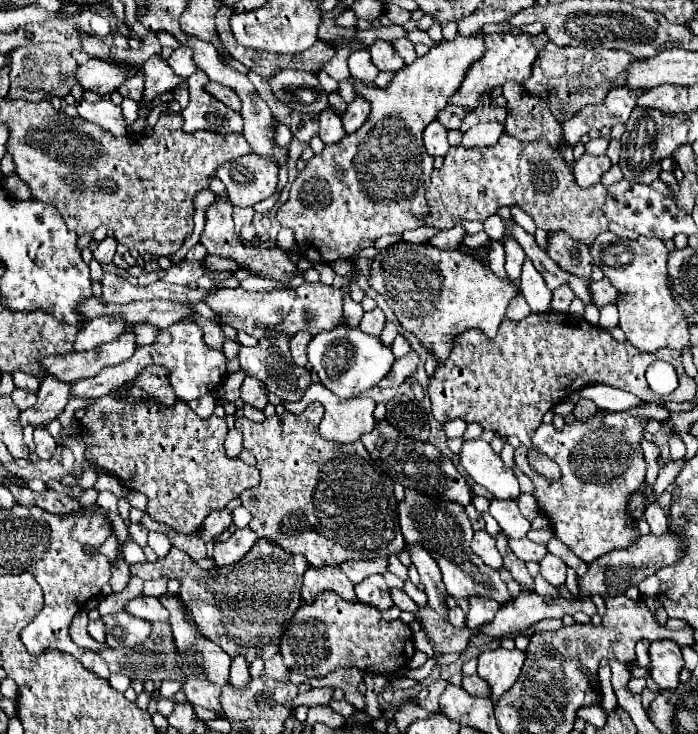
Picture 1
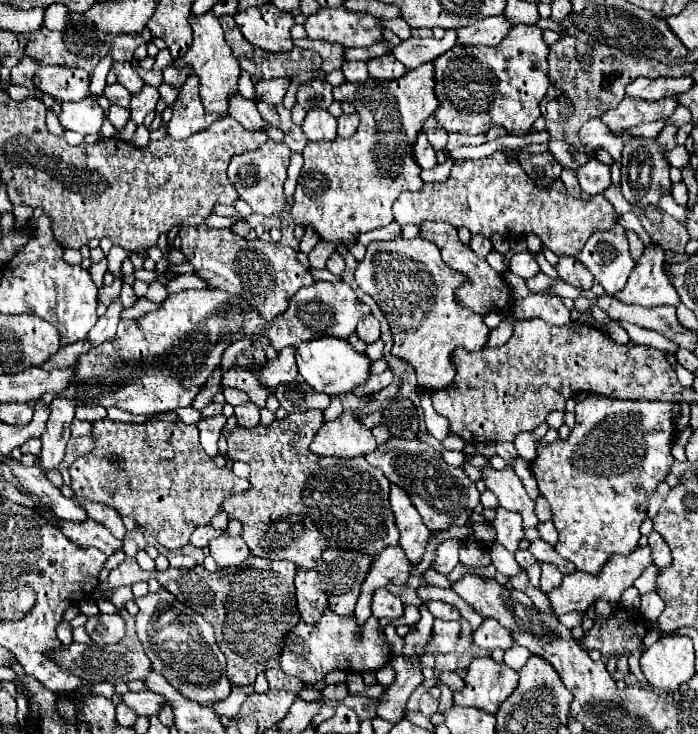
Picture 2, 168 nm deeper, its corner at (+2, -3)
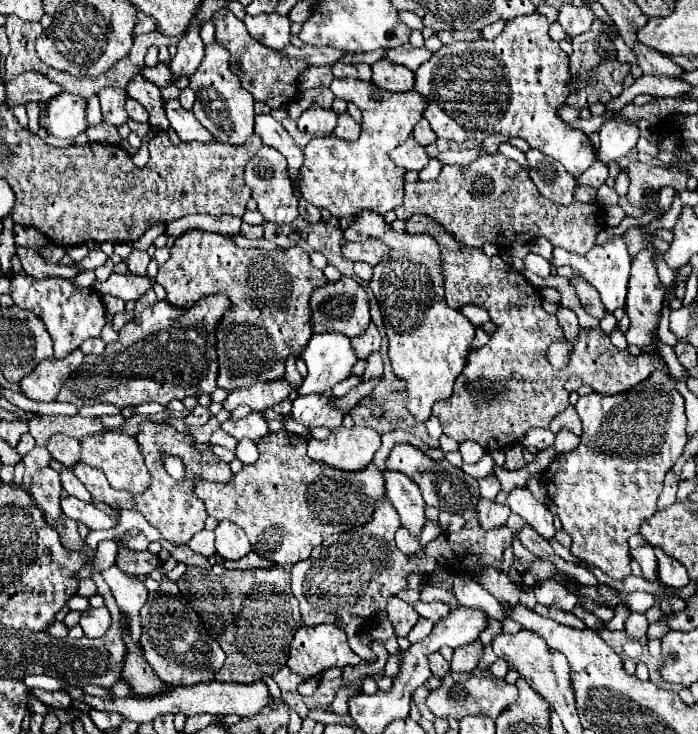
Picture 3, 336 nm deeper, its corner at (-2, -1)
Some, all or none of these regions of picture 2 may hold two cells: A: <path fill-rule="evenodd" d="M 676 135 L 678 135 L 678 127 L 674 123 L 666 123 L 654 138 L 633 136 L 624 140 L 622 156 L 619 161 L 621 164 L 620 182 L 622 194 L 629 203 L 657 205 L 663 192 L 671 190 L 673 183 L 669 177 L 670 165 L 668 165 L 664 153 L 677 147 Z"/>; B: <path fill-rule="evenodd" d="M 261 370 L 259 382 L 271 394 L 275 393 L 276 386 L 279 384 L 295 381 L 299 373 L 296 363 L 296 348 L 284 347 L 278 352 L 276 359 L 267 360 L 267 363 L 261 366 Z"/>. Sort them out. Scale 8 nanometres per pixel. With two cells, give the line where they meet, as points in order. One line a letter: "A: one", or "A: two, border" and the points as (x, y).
A: one
B: one

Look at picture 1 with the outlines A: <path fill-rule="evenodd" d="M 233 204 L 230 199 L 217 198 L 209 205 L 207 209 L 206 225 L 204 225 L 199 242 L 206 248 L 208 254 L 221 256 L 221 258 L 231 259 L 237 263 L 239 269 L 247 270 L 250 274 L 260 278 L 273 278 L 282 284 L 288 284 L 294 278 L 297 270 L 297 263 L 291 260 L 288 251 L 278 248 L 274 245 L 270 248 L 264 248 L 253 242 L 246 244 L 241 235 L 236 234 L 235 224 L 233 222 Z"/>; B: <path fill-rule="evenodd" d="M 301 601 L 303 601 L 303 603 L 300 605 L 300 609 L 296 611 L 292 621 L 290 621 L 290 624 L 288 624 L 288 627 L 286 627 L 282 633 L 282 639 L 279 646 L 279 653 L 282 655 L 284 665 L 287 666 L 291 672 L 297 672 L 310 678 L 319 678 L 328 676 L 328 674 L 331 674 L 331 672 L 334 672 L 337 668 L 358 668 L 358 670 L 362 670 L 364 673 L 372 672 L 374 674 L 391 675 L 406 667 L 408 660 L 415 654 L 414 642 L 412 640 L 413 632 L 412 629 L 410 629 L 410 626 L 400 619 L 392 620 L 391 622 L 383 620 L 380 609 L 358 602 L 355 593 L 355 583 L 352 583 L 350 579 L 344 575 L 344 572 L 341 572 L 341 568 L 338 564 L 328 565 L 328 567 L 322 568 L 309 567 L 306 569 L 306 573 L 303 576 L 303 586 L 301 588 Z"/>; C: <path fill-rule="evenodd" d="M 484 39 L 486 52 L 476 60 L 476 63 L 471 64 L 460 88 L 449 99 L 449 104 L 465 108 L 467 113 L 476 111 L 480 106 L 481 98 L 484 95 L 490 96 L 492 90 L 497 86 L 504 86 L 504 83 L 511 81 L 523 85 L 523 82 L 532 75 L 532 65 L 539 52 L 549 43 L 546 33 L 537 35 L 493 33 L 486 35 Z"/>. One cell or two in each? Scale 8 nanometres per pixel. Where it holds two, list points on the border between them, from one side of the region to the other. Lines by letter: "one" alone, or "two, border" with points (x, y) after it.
A: one
B: two, border (356, 601), (348, 601), (335, 591), (326, 590), (321, 592), (311, 603), (303, 603)
C: one

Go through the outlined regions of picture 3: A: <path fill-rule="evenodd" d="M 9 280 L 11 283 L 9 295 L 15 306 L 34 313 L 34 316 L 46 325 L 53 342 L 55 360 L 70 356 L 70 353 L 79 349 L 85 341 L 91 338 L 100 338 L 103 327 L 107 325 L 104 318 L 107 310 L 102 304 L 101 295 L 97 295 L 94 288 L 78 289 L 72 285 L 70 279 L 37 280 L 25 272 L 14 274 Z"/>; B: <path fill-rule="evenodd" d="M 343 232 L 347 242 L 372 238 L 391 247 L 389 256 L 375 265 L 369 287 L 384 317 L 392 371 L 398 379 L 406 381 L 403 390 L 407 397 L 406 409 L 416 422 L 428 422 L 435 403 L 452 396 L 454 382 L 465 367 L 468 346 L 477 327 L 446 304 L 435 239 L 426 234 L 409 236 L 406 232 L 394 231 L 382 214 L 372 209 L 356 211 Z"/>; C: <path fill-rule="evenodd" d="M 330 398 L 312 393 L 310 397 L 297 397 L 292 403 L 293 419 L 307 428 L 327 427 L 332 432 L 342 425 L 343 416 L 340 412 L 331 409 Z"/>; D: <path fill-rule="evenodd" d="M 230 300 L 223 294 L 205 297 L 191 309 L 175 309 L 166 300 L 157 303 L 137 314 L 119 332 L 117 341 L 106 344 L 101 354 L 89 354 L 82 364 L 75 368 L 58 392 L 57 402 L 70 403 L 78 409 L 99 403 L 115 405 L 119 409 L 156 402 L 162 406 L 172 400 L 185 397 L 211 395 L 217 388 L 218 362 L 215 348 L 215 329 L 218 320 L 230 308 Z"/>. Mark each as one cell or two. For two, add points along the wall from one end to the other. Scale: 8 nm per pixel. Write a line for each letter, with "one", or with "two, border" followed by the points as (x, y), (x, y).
A: one
B: one
C: one
D: one

